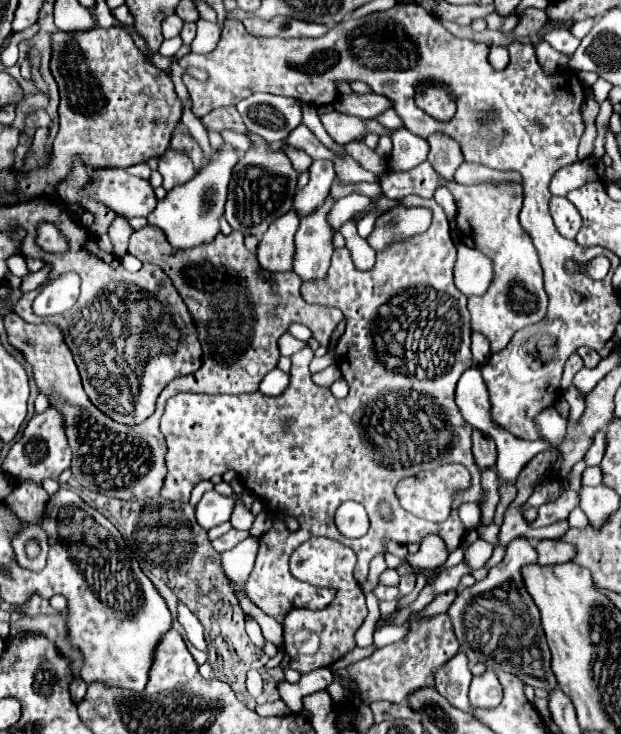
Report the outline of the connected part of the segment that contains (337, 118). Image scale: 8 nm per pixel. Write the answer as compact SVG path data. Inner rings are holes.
M321 108L318 115L329 136L338 144L345 145L364 138L367 120L340 113L333 108Z

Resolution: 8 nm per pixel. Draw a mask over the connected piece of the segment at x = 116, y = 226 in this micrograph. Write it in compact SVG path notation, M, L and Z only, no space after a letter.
M116 218L112 222L112 226L108 228L108 236L112 240L112 246L114 246L114 256L116 258L122 258L128 250L128 238L132 234L132 228L128 226L128 222L124 218Z

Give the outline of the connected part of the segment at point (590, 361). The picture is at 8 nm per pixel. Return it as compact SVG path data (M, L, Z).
M580 348L578 354L580 354L580 358L584 360L584 366L586 366L586 368L596 368L598 362L602 360L602 358L600 358L594 350L590 350L590 348Z

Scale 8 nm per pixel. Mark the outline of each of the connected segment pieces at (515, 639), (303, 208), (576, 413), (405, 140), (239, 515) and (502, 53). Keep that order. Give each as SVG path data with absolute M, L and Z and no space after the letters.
M526 538L512 540L506 548L504 560L498 566L490 568L488 578L476 582L472 588L458 590L446 614L470 664L482 662L490 670L516 674L524 684L532 688L552 692L558 682L550 668L550 650L540 624L540 612L522 580L522 568L536 562L536 550Z
M330 160L312 162L308 172L310 172L310 182L302 190L298 190L296 200L294 200L294 208L300 216L308 216L312 210L316 210L324 202L336 178L334 164Z
M570 386L566 392L564 392L564 398L568 400L568 404L570 404L570 422L576 422L580 416L582 416L582 412L584 412L584 394L580 394L574 386Z
M398 128L392 132L392 154L386 162L386 168L392 172L402 172L402 170L412 170L420 162L426 160L428 156L428 142L420 136L414 136L406 128Z
M236 496L236 506L234 506L234 512L232 512L232 518L230 518L232 528L236 528L236 530L250 530L252 522L254 522L254 516L242 506L240 496Z
M492 46L488 60L494 68L504 68L508 64L508 50L504 46Z

